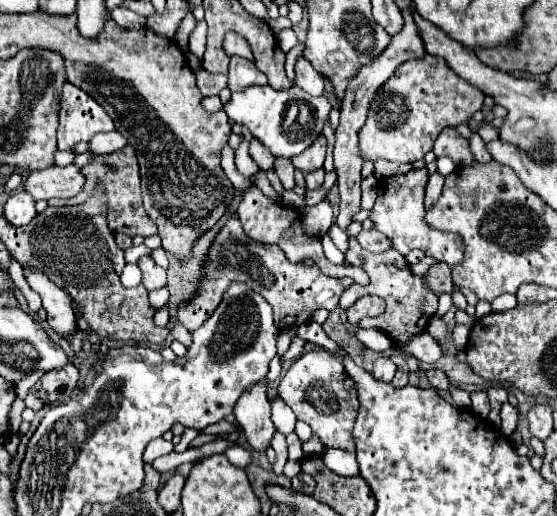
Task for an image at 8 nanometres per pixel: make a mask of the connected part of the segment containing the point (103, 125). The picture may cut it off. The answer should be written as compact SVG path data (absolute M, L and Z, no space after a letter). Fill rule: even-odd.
M63 86L59 110L59 150L71 150L79 142L89 142L99 132L111 132L113 120L89 94L71 86Z

